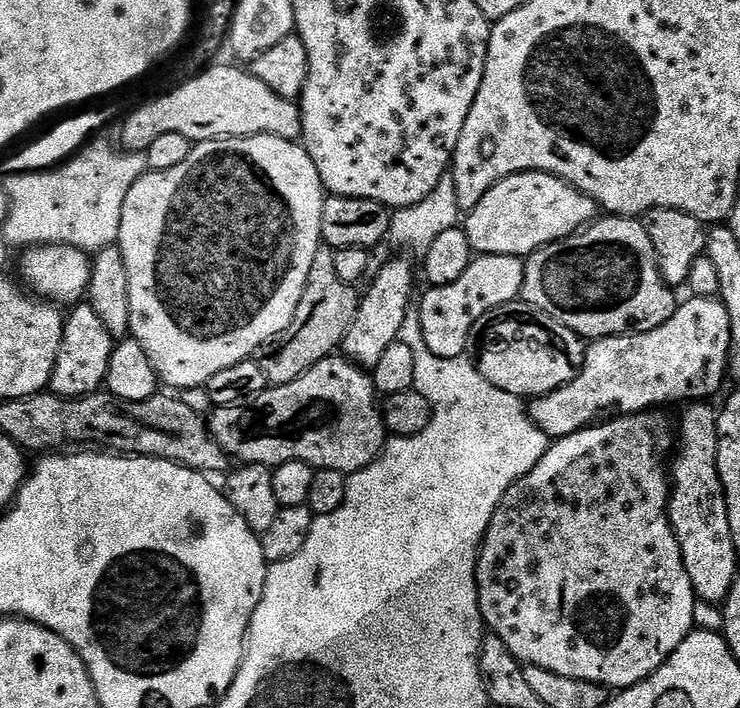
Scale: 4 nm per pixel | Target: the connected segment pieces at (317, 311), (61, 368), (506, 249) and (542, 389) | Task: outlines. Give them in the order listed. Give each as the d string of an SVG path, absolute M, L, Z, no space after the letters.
M321 246L318 254L314 254L314 266L310 266L308 285L302 294L302 302L298 302L292 324L267 345L259 357L258 363L262 366L269 385L294 382L343 345L350 330L350 322L354 322L361 301L358 292L356 296L356 291L353 285L338 278L338 270L334 270L333 249Z
M80 302L67 313L62 334L62 346L52 371L51 391L65 400L79 400L105 387L114 341L110 330L102 326L98 314L86 302Z
M519 172L494 185L474 211L467 213L462 227L470 238L473 253L527 258L547 244L587 228L597 216L596 201L573 184L549 172Z
M523 302L498 306L482 318L478 318L478 322L474 322L472 327L470 352L478 361L482 375L494 386L498 386L498 390L506 390L521 398L544 396L569 384L582 370L585 351L585 341L577 332L562 326L562 322L550 318L550 314L531 308L529 304Z

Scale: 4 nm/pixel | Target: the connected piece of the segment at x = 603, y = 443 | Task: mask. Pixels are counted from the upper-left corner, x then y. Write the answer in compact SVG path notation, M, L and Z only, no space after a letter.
M620 414L609 424L597 423L575 432L561 436L549 443L546 454L521 480L515 480L506 490L502 502L496 507L494 518L480 545L480 560L476 563L476 585L480 591L480 613L487 631L502 638L510 649L510 654L527 666L533 664L542 670L562 674L566 678L585 680L603 684L609 690L633 688L664 665L669 656L693 631L694 610L698 606L696 591L690 582L690 574L684 565L684 555L680 543L668 520L668 498L670 495L670 476L666 464L660 461L660 440L656 437L656 420L652 414Z

